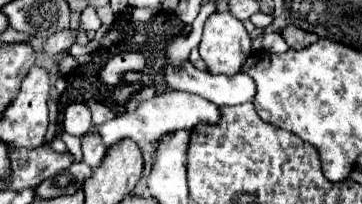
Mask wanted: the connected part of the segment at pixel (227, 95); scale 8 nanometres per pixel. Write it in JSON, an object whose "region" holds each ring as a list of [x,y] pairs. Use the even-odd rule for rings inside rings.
{"region":[[[186,61],[182,67],[166,65],[164,81],[170,91],[188,91],[196,93],[214,105],[240,105],[254,99],[256,85],[250,77],[244,73],[222,77],[212,75],[208,71],[198,71],[190,61]]]}

